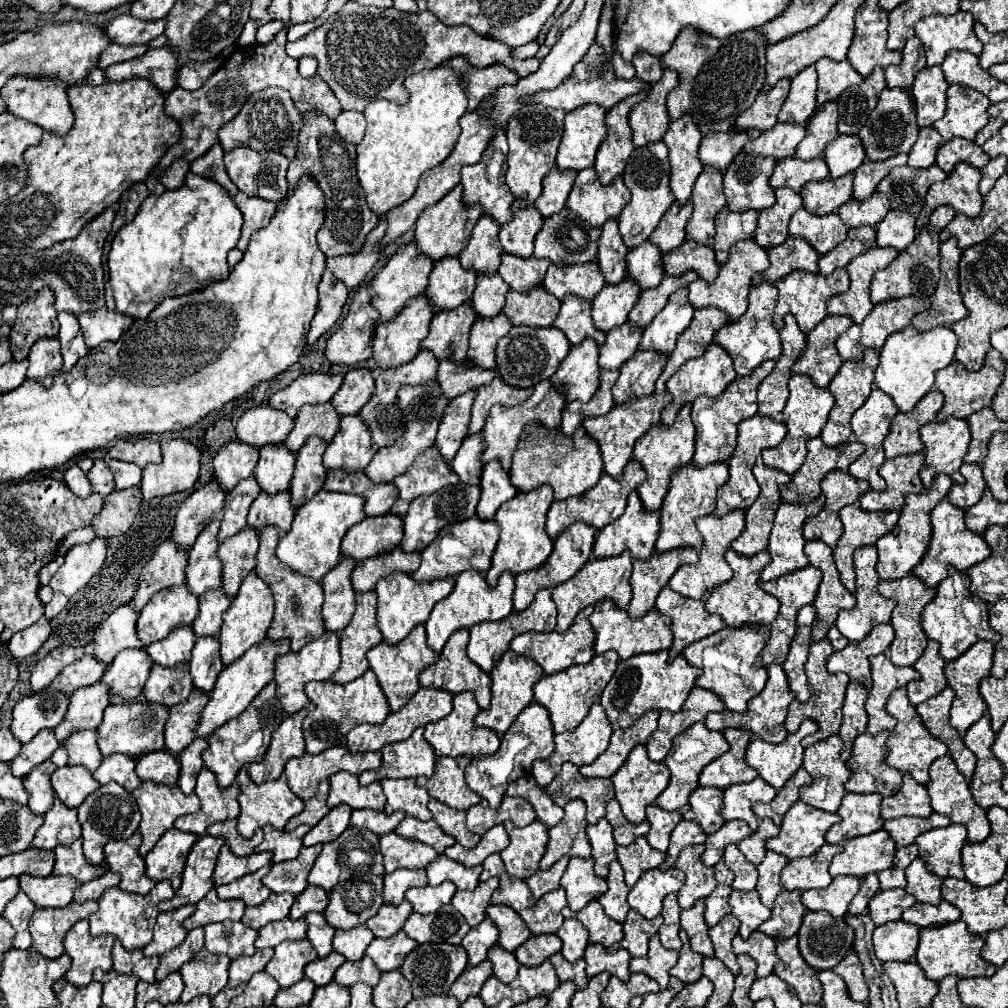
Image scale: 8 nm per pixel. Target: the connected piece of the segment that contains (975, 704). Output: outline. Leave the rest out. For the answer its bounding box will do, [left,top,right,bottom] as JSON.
[945,640,993,734]

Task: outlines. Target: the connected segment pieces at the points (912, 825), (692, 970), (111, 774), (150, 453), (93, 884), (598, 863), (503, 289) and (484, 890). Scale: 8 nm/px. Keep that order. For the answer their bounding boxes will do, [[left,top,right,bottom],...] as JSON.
[[885,814,951,848],[671,930,703,982],[93,754,141,792],[107,440,161,466],[73,872,121,902],[587,818,617,878],[471,274,509,318],[451,878,499,928]]

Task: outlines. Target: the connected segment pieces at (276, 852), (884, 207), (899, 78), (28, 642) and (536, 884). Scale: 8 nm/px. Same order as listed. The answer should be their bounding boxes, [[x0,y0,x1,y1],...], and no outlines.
[[255,826,309,864],[837,192,889,228],[885,36,925,88],[7,616,51,660],[527,856,569,900]]

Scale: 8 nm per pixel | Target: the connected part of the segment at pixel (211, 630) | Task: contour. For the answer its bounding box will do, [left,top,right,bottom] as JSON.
[193,588,231,636]

